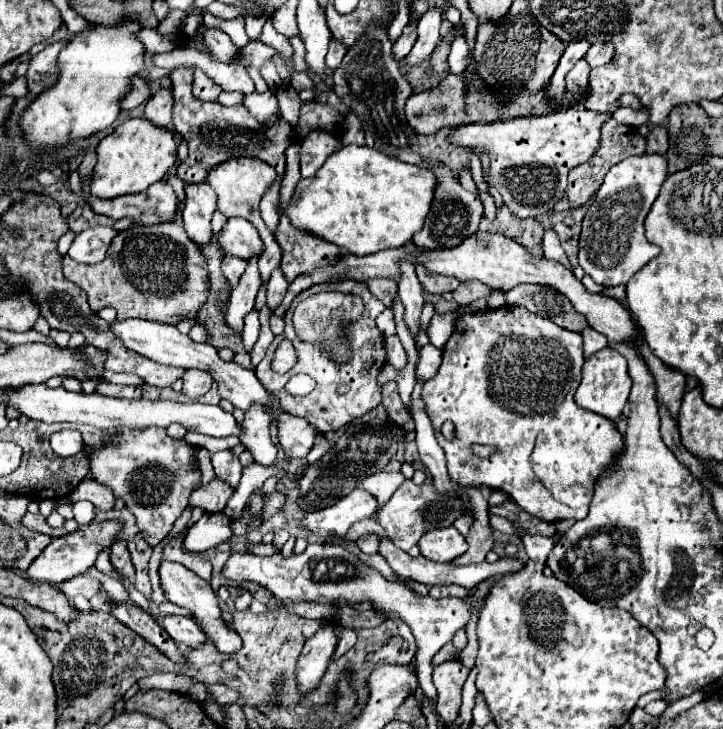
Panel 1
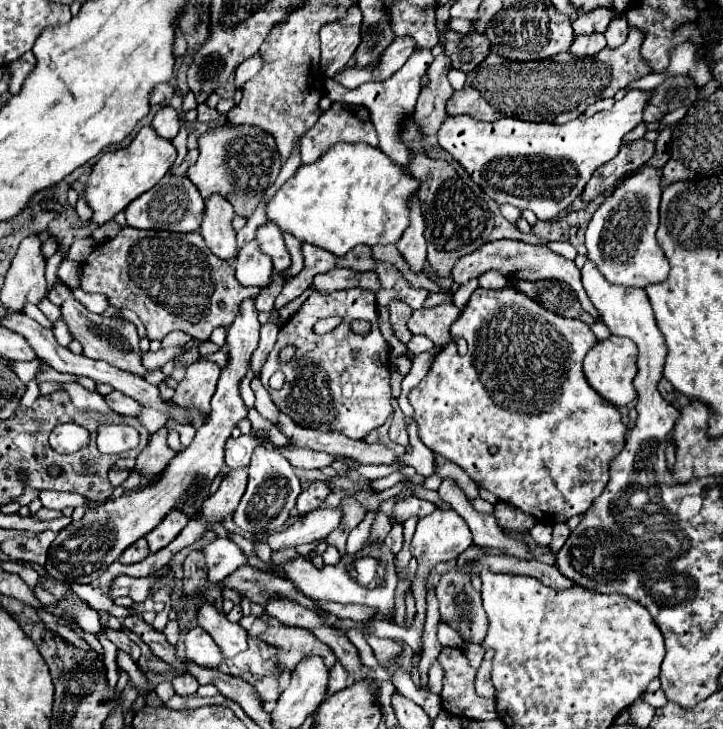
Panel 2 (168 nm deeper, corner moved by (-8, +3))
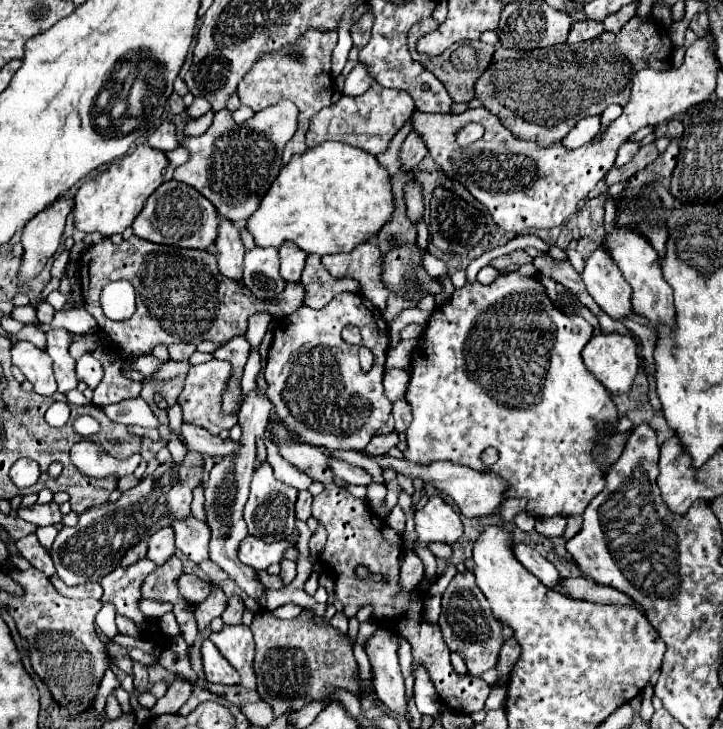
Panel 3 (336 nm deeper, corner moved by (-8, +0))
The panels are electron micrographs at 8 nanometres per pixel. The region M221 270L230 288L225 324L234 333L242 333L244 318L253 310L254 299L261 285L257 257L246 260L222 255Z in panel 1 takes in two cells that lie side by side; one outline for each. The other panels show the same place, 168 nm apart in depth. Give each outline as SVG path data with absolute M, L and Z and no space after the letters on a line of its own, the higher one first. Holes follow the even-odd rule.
M225 256L221 258L221 270L224 277L226 277L230 289L236 288L242 274L248 268L248 260L237 256Z
M257 257L248 260L248 268L242 274L238 286L230 289L229 300L225 310L225 324L232 329L234 333L242 333L244 327L244 318L254 308L254 299L261 285L259 278Z

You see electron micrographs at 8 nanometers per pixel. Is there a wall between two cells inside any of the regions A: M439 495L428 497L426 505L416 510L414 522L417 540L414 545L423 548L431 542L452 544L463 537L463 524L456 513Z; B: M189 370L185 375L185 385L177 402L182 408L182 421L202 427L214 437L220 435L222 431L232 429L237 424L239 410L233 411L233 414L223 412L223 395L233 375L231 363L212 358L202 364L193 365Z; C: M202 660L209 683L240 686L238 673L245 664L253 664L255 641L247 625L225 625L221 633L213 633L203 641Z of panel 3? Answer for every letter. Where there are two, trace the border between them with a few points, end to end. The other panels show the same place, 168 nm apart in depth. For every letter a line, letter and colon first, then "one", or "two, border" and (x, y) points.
A: one
B: one
C: two, border (210, 638), (209, 640), (215, 648), (237, 670)

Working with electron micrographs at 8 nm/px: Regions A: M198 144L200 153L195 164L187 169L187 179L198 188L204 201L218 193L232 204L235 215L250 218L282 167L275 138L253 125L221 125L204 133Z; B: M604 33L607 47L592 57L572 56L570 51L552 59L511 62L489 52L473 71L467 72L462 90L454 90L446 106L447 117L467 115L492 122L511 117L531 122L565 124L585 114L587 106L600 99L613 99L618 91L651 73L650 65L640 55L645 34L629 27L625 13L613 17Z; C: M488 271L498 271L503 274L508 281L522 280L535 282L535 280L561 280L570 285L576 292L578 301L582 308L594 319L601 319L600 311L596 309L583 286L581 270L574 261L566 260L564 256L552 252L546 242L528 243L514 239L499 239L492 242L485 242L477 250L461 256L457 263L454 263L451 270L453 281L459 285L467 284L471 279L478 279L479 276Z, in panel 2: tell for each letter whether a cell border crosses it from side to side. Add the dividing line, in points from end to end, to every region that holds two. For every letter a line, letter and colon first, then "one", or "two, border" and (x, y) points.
A: one
B: two, border (629, 27), (627, 36), (620, 45), (614, 48), (606, 47)
C: one

